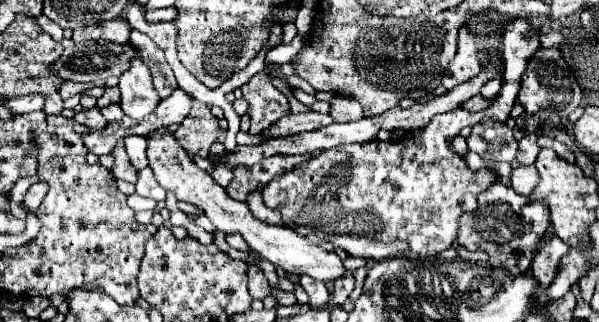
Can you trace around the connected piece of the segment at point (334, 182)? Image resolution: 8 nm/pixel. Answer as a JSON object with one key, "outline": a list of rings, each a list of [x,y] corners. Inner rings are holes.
{"outline":[[[515,19],[505,27],[505,35],[501,41],[503,57],[505,57],[505,73],[499,96],[487,109],[480,112],[463,111],[453,109],[447,113],[439,114],[431,125],[417,130],[405,132],[401,139],[396,141],[367,141],[367,143],[351,143],[351,145],[339,145],[327,151],[321,151],[319,155],[311,157],[309,163],[303,163],[301,167],[287,171],[285,175],[273,179],[262,188],[262,197],[265,205],[271,209],[281,211],[283,225],[297,231],[299,235],[309,233],[321,233],[321,239],[337,243],[337,247],[343,247],[349,255],[363,257],[363,259],[387,259],[387,257],[431,257],[451,247],[453,239],[459,231],[459,219],[465,213],[471,213],[477,209],[477,195],[485,191],[491,183],[497,181],[497,175],[491,169],[481,169],[473,173],[465,159],[451,151],[447,141],[460,134],[464,127],[472,127],[481,121],[481,115],[493,117],[499,121],[505,121],[509,115],[520,89],[521,77],[527,71],[529,55],[537,51],[539,37],[535,27],[529,19]]]}

